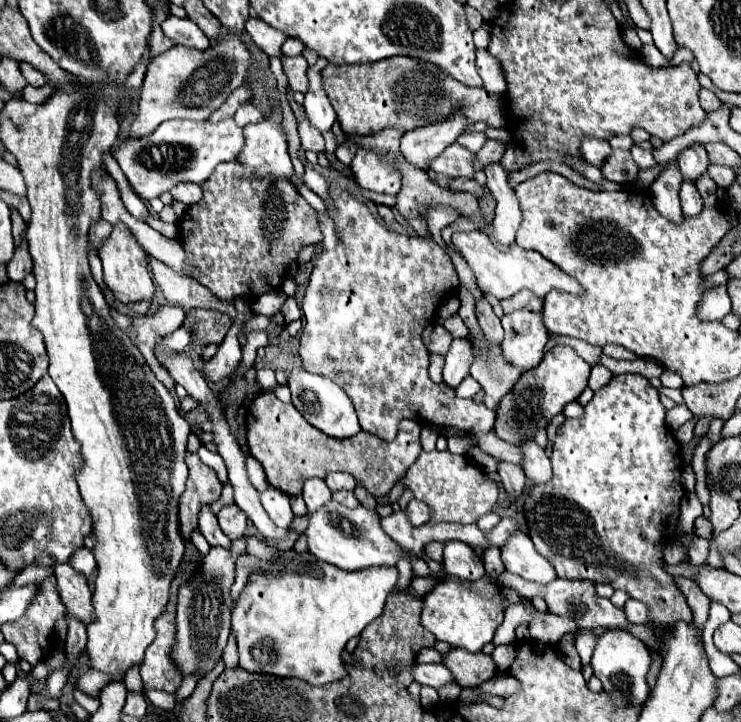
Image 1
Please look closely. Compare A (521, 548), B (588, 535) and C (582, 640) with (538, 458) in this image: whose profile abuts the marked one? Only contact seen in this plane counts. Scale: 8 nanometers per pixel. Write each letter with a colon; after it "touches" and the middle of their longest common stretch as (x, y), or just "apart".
A: apart
B: touches (551, 476)
C: apart

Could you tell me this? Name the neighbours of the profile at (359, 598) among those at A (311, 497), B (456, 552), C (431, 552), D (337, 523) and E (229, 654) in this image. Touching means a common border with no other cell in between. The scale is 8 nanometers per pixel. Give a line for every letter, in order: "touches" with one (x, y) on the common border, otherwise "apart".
A: apart
B: apart
C: apart
D: touches (343, 568)
E: touches (237, 647)

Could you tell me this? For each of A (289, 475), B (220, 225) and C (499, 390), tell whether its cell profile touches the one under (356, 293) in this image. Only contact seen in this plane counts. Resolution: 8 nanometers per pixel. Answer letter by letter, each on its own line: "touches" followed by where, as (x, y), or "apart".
A: touches (396, 431)
B: touches (319, 227)
C: touches (488, 407)

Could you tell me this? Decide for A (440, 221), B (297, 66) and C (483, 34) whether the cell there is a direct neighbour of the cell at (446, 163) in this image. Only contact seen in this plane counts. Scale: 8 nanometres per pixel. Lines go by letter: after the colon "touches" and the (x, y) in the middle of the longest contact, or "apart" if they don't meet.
A: apart
B: apart
C: apart

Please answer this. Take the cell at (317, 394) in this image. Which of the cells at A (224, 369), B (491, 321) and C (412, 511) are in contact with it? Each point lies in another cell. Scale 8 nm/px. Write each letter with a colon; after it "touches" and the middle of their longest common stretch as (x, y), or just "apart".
A: apart
B: apart
C: apart

